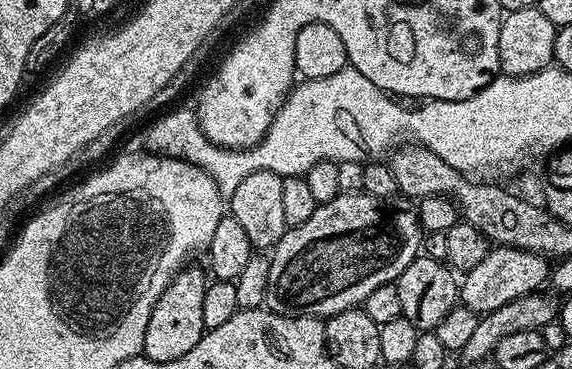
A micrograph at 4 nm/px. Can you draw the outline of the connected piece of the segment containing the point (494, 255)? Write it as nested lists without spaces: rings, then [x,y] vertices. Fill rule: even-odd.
[[[490,247],[487,258],[479,262],[471,271],[464,273],[459,284],[459,300],[464,307],[478,314],[491,310],[499,310],[507,302],[515,298],[523,298],[527,294],[538,291],[541,283],[548,281],[551,276],[551,264],[546,257],[519,250],[518,248]]]

